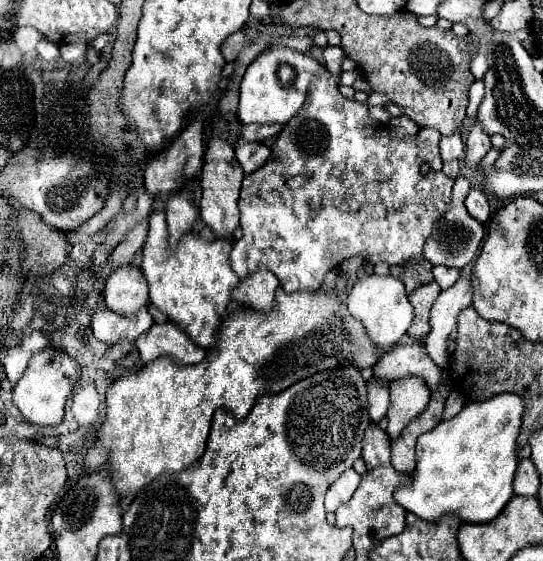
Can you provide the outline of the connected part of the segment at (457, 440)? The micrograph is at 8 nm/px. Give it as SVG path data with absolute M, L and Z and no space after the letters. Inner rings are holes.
M501 393L495 399L467 403L459 415L423 433L417 439L417 465L411 481L393 493L397 505L429 523L447 515L463 523L489 523L495 519L513 497L513 477L519 463L515 441L521 415L523 399L515 393Z

